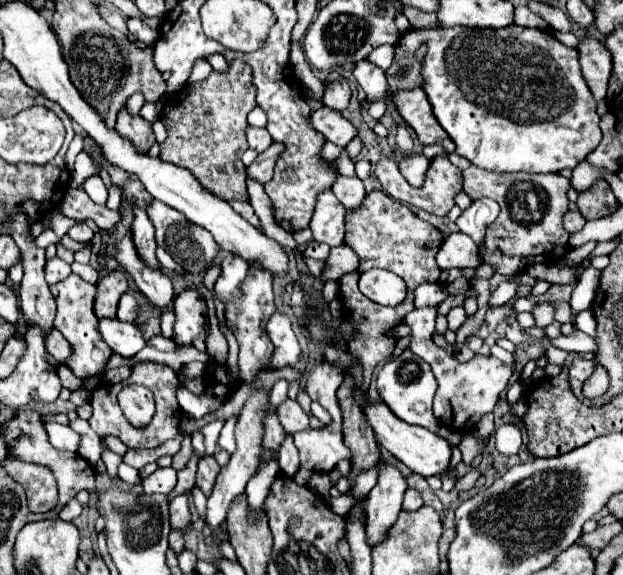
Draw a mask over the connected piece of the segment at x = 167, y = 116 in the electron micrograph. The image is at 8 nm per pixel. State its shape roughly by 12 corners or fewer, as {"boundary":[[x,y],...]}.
{"boundary":[[214,69],[164,103],[160,159],[222,199],[248,201],[252,69]]}

